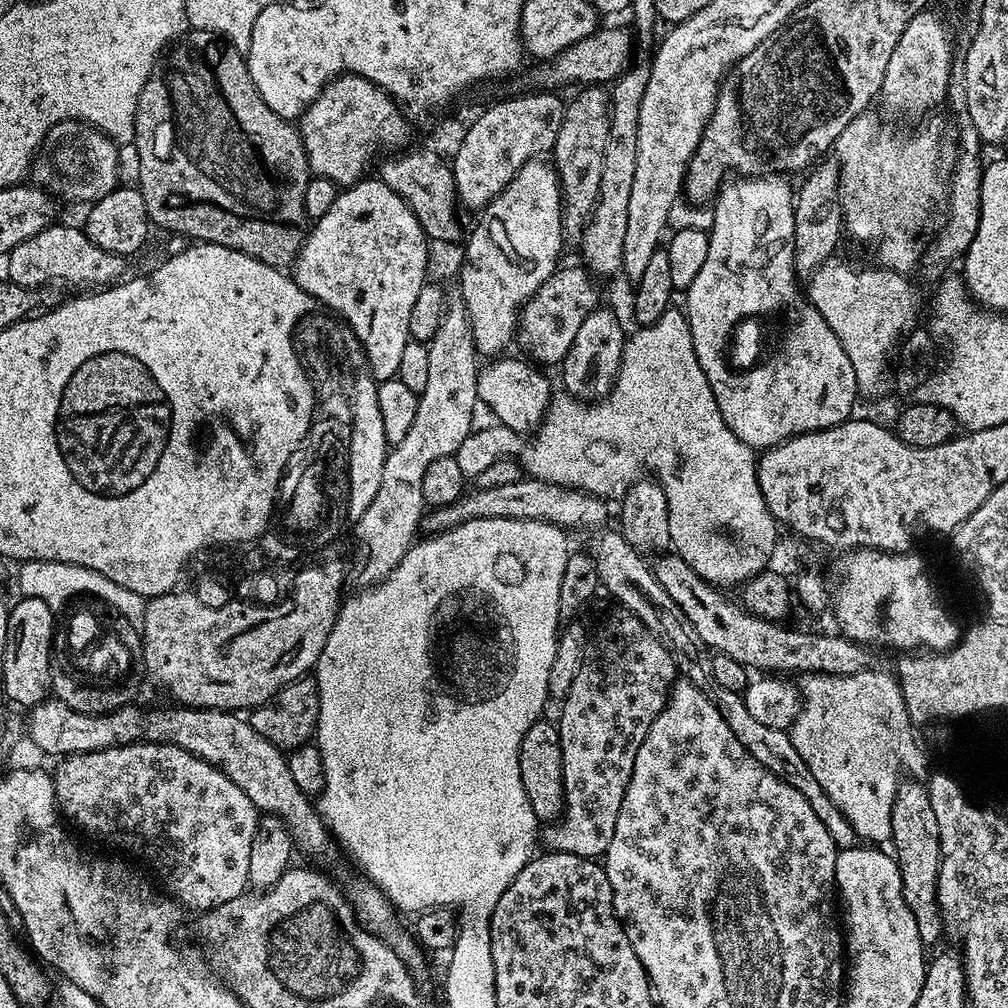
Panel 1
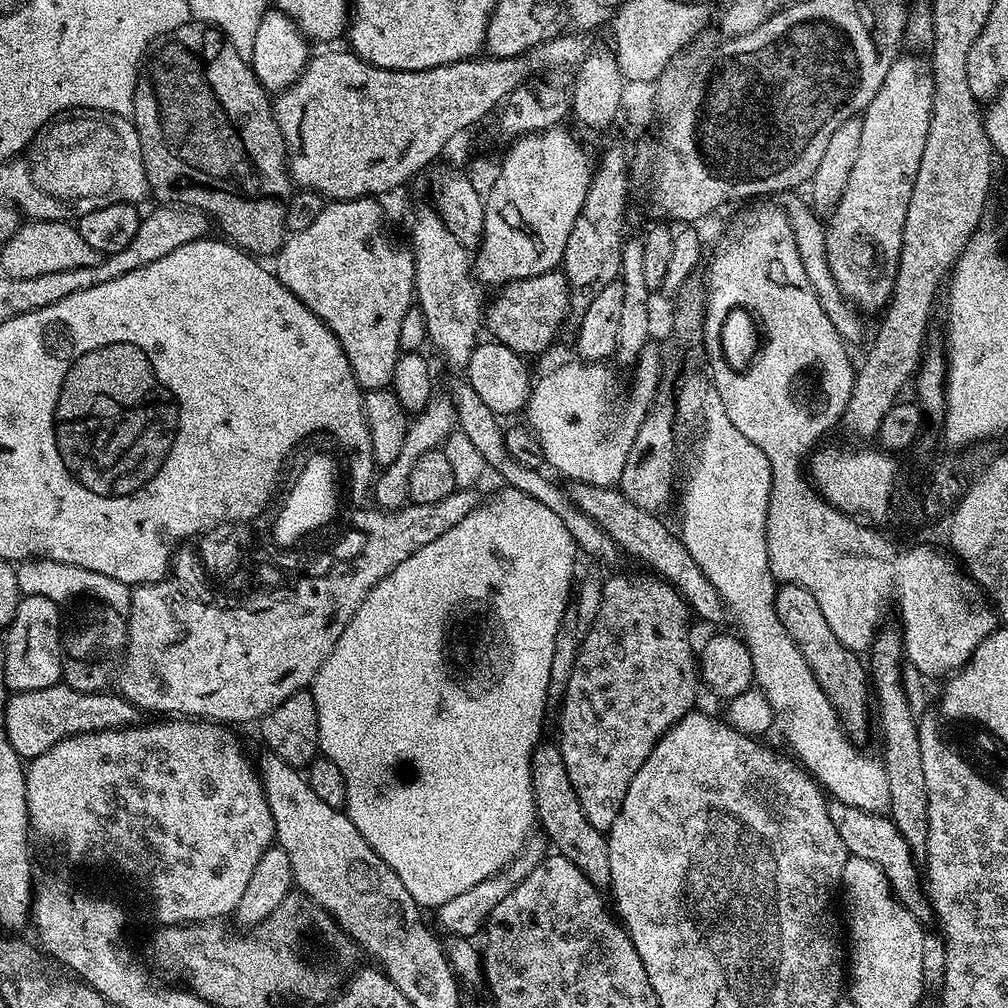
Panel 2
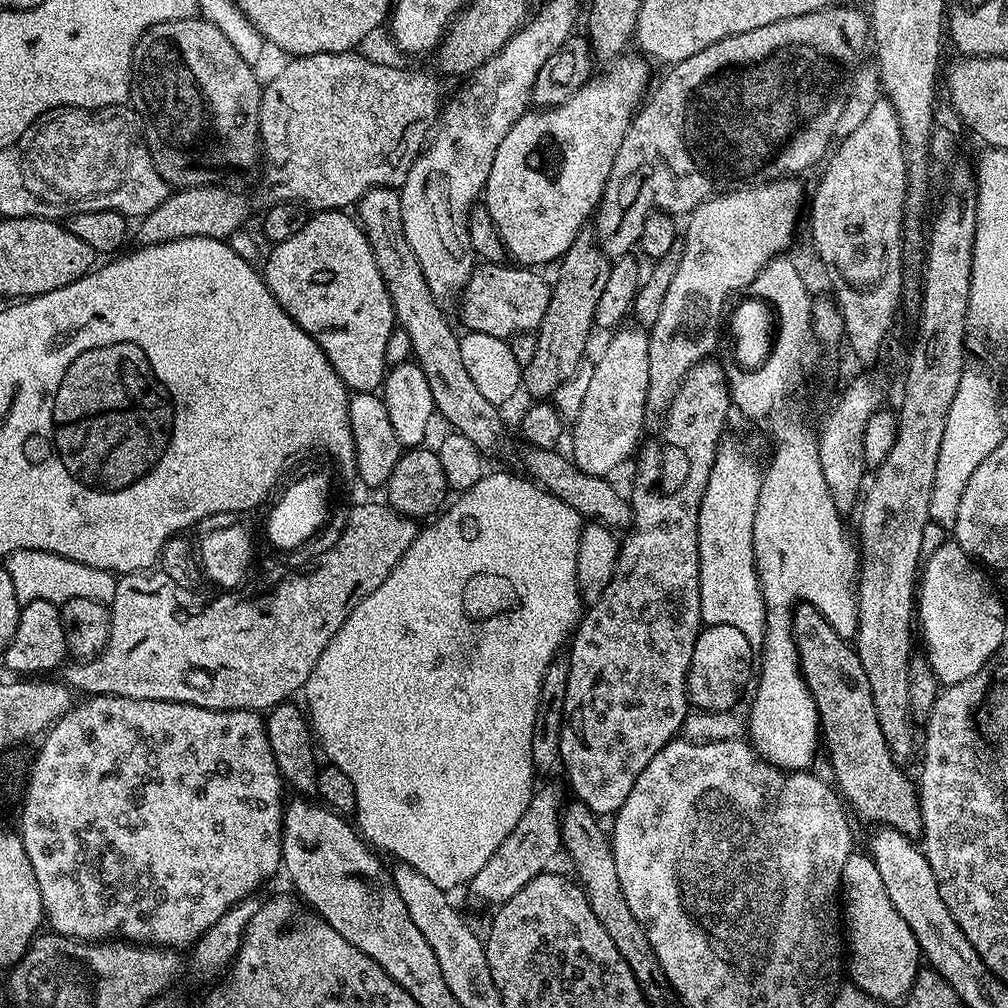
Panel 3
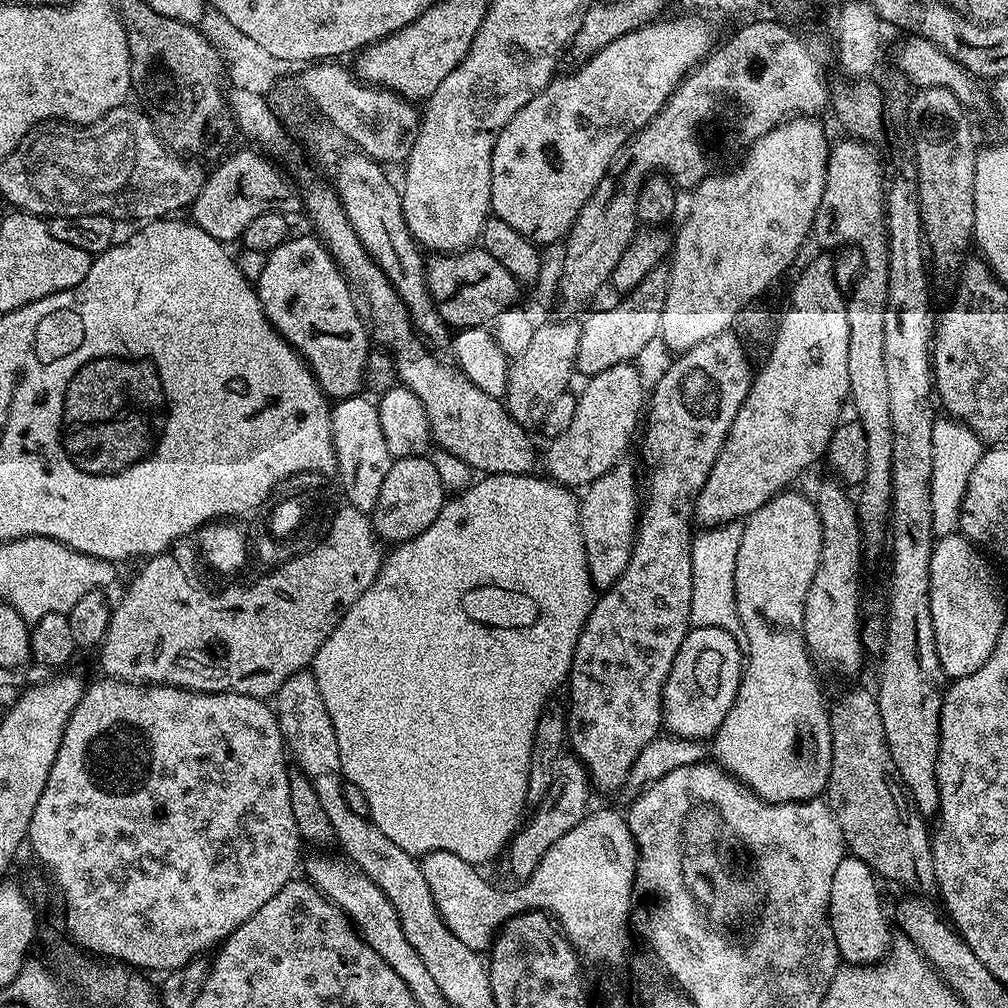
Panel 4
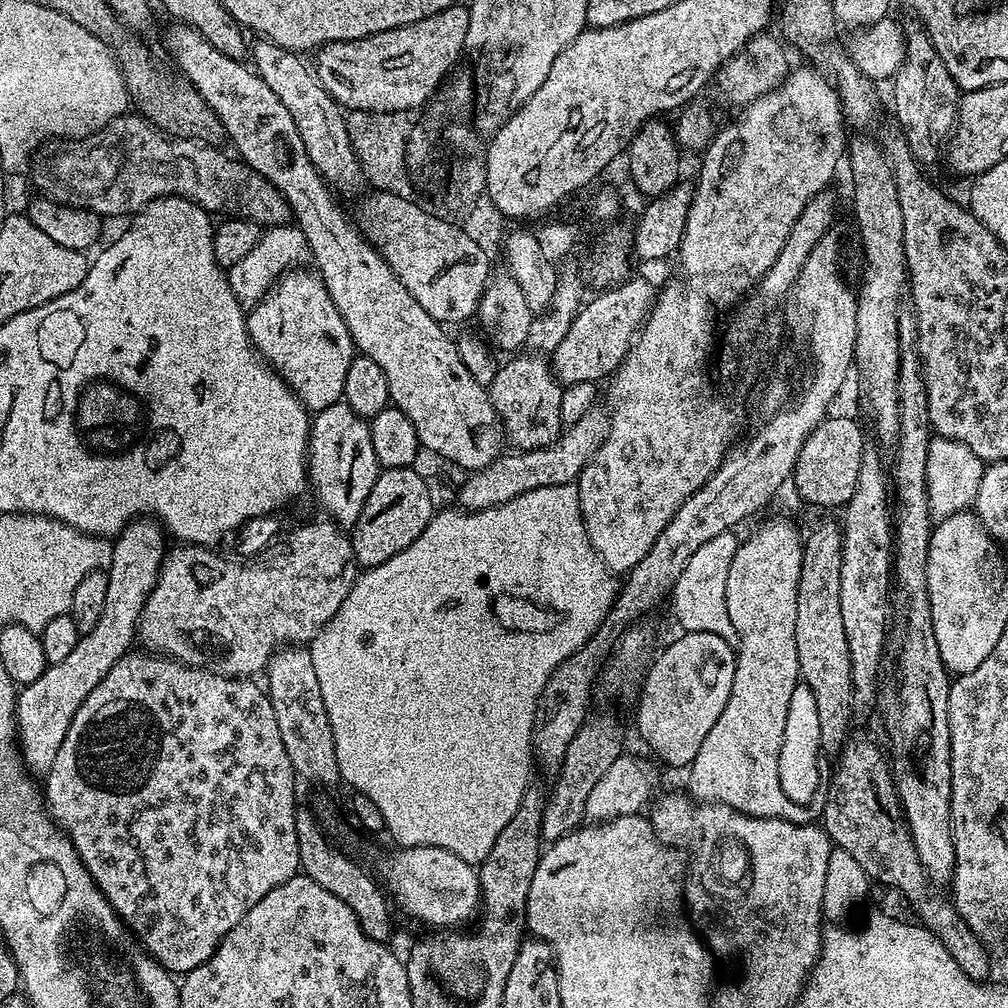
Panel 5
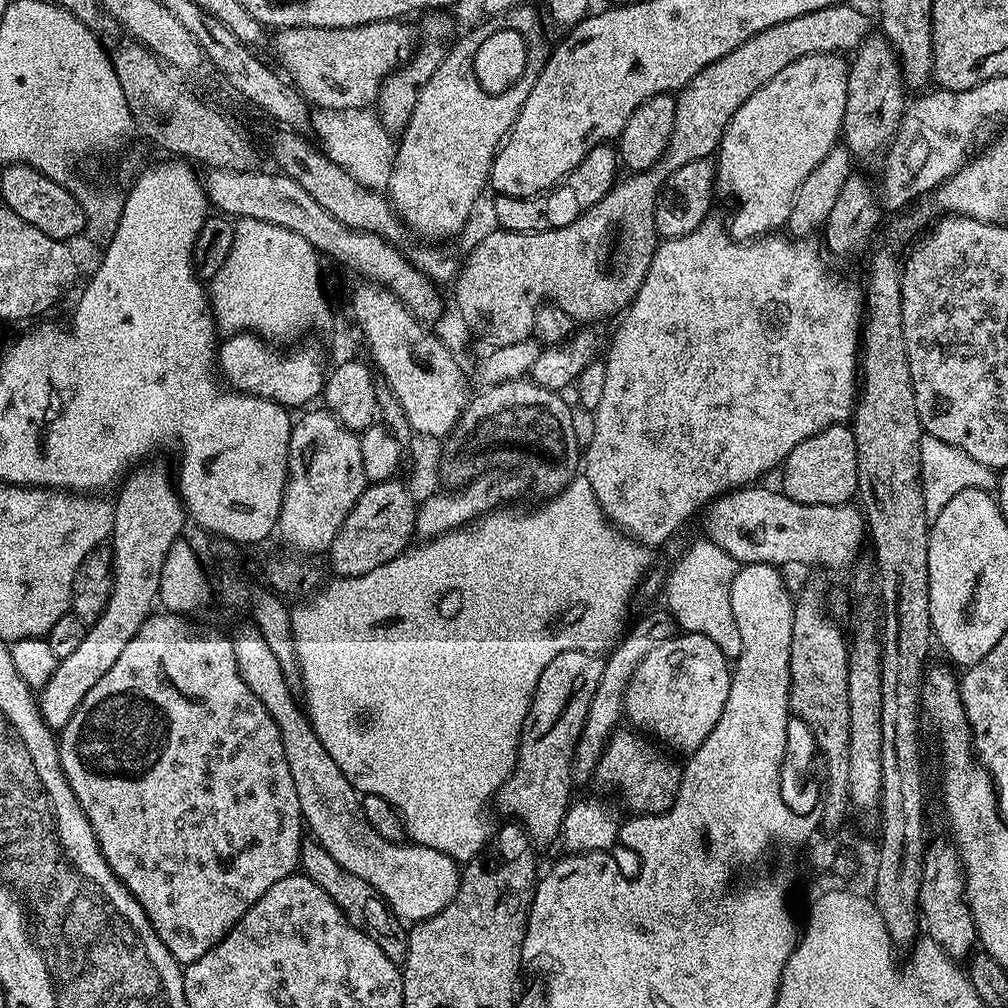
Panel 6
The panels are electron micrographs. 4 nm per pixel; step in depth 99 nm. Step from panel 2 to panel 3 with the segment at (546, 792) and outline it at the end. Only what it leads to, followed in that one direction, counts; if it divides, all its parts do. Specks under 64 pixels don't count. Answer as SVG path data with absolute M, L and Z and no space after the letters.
M573 799L565 803L560 813L560 843L563 851L568 852L572 859L572 864L576 867L575 879L584 890L584 895L588 897L590 906L606 926L606 934L614 938L614 946L618 946L618 954L626 958L626 966L634 973L634 978L638 978L638 986L644 991L644 997L649 1002L656 1000L673 999L674 993L671 984L664 976L663 970L658 962L658 954L654 954L654 946L650 946L650 938L646 938L644 927L630 914L630 906L626 906L626 898L620 889L618 874L616 873L616 863L612 853L612 842L609 833L600 824L595 812L591 812L580 800Z

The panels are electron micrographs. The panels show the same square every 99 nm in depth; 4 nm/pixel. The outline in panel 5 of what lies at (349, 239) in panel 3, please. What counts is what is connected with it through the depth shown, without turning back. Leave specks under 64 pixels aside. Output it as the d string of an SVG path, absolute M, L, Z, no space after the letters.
M297 266L285 272L261 300L251 305L246 319L248 336L260 357L287 382L309 413L315 414L326 410L326 406L334 406L343 401L346 373L350 370L350 362L357 355L357 350L350 330L346 322L342 322L342 314L338 314L338 306L334 306L323 280L315 271L303 272L302 269Z

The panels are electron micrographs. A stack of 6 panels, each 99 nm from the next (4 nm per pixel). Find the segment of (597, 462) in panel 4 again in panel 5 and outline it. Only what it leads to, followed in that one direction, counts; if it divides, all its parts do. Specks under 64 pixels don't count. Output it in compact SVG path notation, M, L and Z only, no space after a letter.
M595 408L587 412L555 444L502 454L490 466L471 473L458 494L459 505L467 511L488 509L490 506L505 504L511 498L520 497L530 490L573 483L581 470L592 461L608 433L608 416L601 410Z

